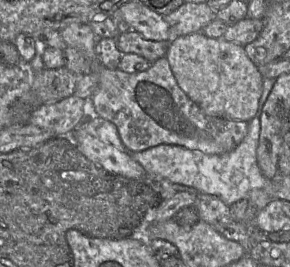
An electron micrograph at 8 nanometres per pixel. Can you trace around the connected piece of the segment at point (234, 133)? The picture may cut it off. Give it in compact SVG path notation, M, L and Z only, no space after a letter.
M70 24L60 30L60 35L67 46L84 55L87 60L87 73L96 73L99 77L98 87L89 100L91 115L112 122L117 127L122 143L129 150L141 152L160 144L170 144L199 150L205 154L221 155L234 150L246 137L248 122L207 115L184 93L172 73L167 57L158 59L146 71L130 74L119 69L108 69L100 63L95 52L98 38L90 24Z

